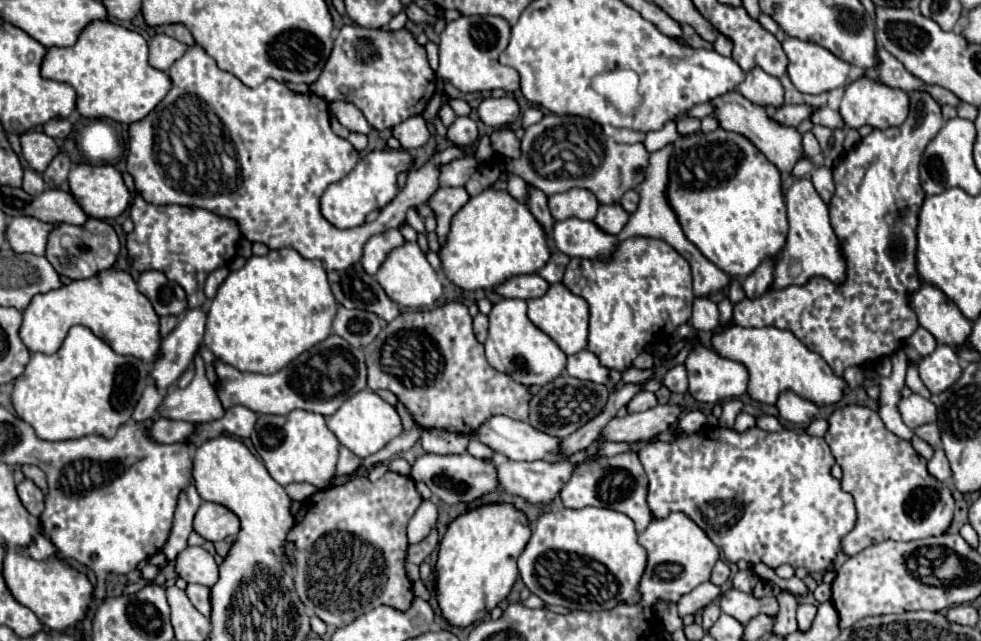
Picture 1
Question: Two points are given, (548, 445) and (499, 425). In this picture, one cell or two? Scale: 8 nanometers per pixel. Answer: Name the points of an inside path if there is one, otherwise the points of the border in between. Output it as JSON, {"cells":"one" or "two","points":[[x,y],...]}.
{"cells":"one","points":[[524,442]]}

